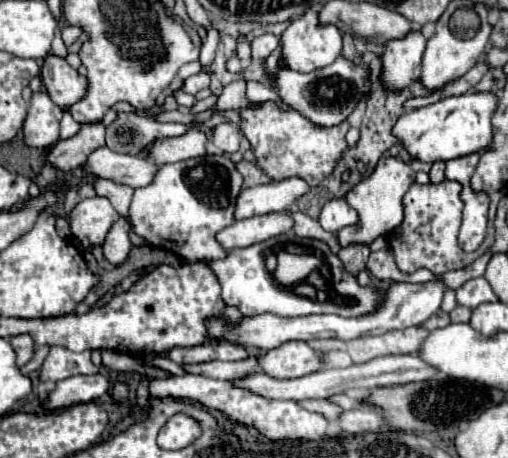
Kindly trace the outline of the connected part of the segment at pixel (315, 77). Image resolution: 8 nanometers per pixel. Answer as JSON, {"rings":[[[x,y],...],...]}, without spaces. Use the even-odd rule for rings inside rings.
{"rings":[[[339,56],[333,64],[325,68],[317,68],[313,72],[293,72],[283,58],[277,60],[275,74],[265,68],[265,74],[269,78],[271,88],[281,96],[281,100],[301,112],[307,120],[319,126],[337,126],[347,120],[347,116],[355,110],[361,98],[371,94],[371,78],[369,78],[369,66],[355,64],[347,60],[345,56]]]}

